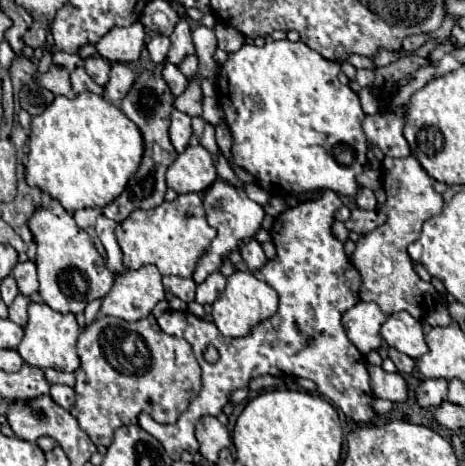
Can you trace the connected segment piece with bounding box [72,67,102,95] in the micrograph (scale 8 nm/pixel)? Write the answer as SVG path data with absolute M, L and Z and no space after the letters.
M78 67L76 71L72 71L72 89L74 93L82 93L82 91L92 91L92 93L98 93L102 95L102 87L96 85L82 67Z

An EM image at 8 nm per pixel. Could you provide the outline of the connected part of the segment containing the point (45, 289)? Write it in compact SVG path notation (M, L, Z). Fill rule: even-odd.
M52 199L50 209L38 207L28 225L38 245L38 293L48 307L60 313L78 315L86 309L90 301L102 299L110 291L114 275L108 271L106 261L96 251L90 235L74 223L72 213L68 213L58 201Z

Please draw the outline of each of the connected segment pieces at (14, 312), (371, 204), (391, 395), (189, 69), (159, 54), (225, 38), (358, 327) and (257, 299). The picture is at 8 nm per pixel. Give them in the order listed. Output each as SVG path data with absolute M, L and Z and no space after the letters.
M18 295L18 297L14 299L14 303L10 305L10 315L8 315L8 319L12 319L14 323L20 323L20 325L24 327L26 321L28 321L28 315L26 315L28 305L30 305L30 297Z
M364 187L358 189L358 193L356 193L356 203L358 203L360 209L366 209L366 211L374 211L376 205L378 205L372 189L364 189Z
M368 363L368 373L370 373L370 387L376 397L394 403L404 401L408 397L406 381L398 373L386 373L382 371L382 367L376 367L372 363Z
M186 55L184 61L180 63L180 71L182 71L186 77L192 77L192 75L196 73L196 69L198 69L198 59L196 59L196 55Z
M154 35L150 41L148 41L148 51L150 51L150 57L154 63L164 63L166 61L166 55L168 55L168 49L170 49L170 39L164 37L164 35Z
M216 23L214 33L218 39L218 47L220 49L228 47L228 53L238 51L244 45L244 35L240 35L240 31L236 31L234 27L228 27L226 23Z
M358 301L352 309L348 309L342 315L342 325L346 329L348 339L356 345L356 349L362 355L368 355L370 351L376 351L382 343L380 327L384 319L386 315L380 311L376 303Z
M236 271L228 277L224 295L220 295L212 303L212 317L218 327L218 331L224 337L246 337L252 333L252 329L270 319L278 311L278 295L268 287L264 281L256 279L250 271Z

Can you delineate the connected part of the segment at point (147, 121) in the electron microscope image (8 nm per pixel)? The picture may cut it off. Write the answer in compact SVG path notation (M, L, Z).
M144 69L144 71L136 77L136 81L134 81L130 93L122 99L120 109L124 111L124 115L126 115L130 121L134 121L134 123L138 125L138 129L140 129L140 133L142 133L142 139L144 139L144 157L142 157L142 163L140 163L136 175L130 179L128 187L124 189L124 193L122 193L118 199L114 199L110 205L106 205L106 207L102 209L102 213L104 213L106 217L114 219L116 223L124 221L134 209L156 207L156 205L160 205L160 203L164 201L164 195L166 195L166 191L168 191L168 185L166 185L166 169L168 169L168 167L174 163L174 159L178 157L178 153L176 153L176 149L172 147L170 137L168 137L170 113L172 113L172 109L174 109L174 99L176 99L176 97L172 95L168 83L166 83L162 77L154 75L150 69Z

